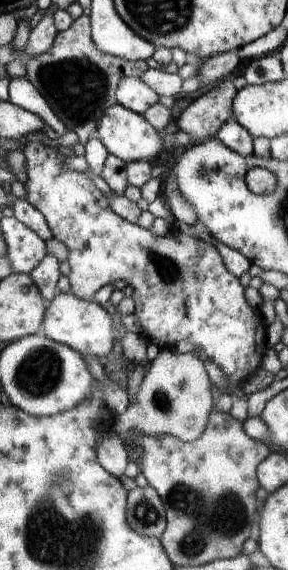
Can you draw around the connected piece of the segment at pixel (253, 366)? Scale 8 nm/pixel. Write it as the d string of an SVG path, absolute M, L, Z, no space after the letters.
M43 132L27 134L25 140L26 146L22 150L27 163L27 182L24 183L27 194L24 200L44 217L52 236L69 249L67 262L70 265L68 278L71 294L80 300L94 301L94 294L105 285L124 280L133 287L132 300L136 305L134 314L140 321L140 332L148 335L150 344L160 349L173 349L176 343L187 341L200 347L207 359L217 364L229 378L229 394L252 378L262 367L267 325L259 310L247 303L240 278L229 273L212 242L183 235L178 230L163 237L139 225L130 224L110 208L107 196L99 191L91 178L69 168L66 157L58 148L48 146Z

